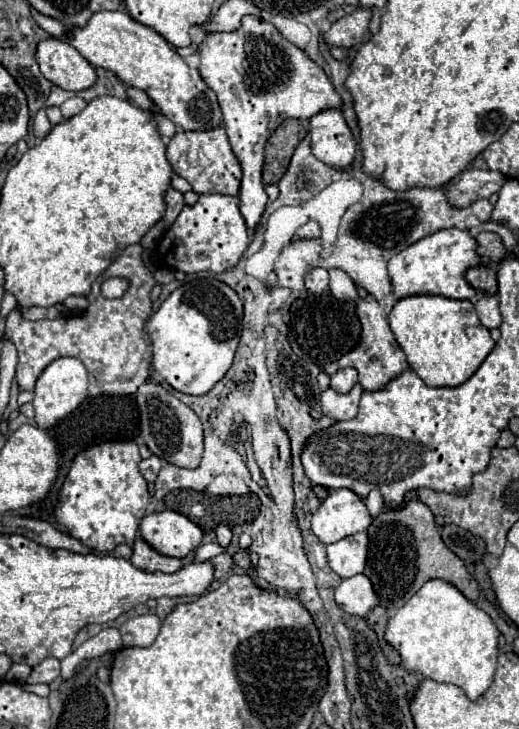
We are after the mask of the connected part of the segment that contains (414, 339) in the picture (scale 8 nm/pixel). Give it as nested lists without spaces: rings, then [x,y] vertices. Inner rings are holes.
[[[424,293],[408,295],[394,303],[388,321],[410,367],[430,387],[456,387],[464,383],[494,347],[490,331],[480,323],[468,299],[458,301]]]

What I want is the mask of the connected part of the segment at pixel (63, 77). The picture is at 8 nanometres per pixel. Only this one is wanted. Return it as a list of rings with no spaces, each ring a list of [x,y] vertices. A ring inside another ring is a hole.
[[[42,39],[36,57],[42,75],[66,91],[80,91],[96,81],[94,67],[66,39]]]

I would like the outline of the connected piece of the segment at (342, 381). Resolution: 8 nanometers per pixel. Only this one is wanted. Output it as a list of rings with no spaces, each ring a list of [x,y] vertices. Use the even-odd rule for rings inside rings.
[[[346,367],[346,369],[338,369],[338,371],[332,375],[330,387],[332,387],[334,391],[338,391],[338,393],[348,393],[356,383],[358,383],[358,373],[356,373],[356,369]]]

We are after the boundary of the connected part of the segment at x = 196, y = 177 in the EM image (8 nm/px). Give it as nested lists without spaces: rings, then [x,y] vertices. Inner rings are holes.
[[[218,127],[214,131],[204,131],[204,133],[180,131],[170,139],[166,155],[170,165],[174,167],[174,173],[184,177],[198,195],[200,193],[238,195],[242,169],[240,169],[240,163],[236,161],[236,155],[230,149],[224,127]],[[180,159],[184,159],[184,167],[180,167]]]

